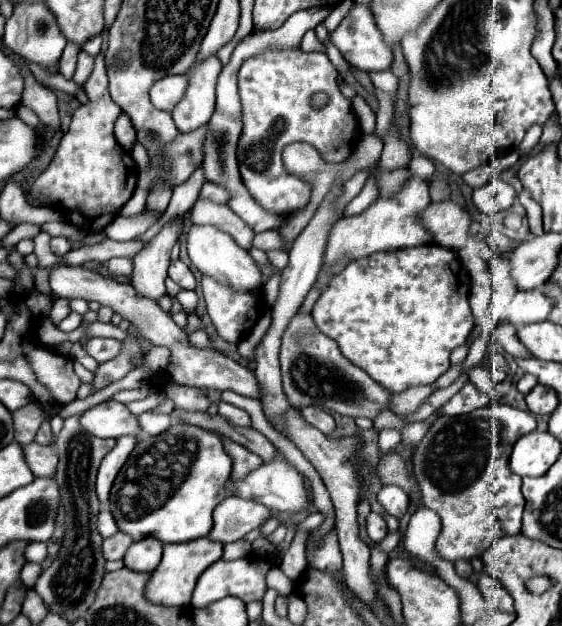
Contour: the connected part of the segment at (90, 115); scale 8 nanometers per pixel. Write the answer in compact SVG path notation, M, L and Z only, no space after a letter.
M101 54L95 58L95 68L85 82L85 92L89 96L89 104L75 110L71 126L63 134L51 164L33 182L29 190L29 202L37 204L35 198L39 192L41 196L55 202L59 210L67 212L67 218L73 226L81 228L83 232L101 232L131 198L139 174L135 172L137 164L131 154L125 154L115 136L111 136L113 122L121 114L121 108L109 96L105 62Z

